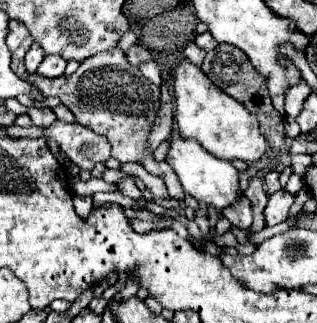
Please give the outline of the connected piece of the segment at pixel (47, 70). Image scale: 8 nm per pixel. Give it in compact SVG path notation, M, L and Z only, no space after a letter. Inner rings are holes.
M44 56L42 64L38 66L38 74L46 78L58 78L64 74L64 68L66 60L62 60L62 56Z

